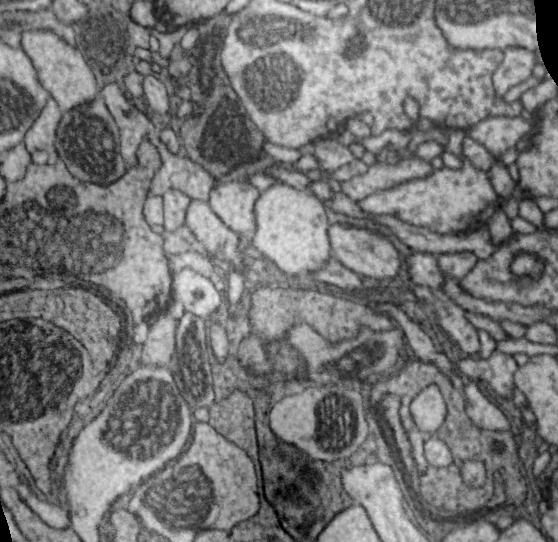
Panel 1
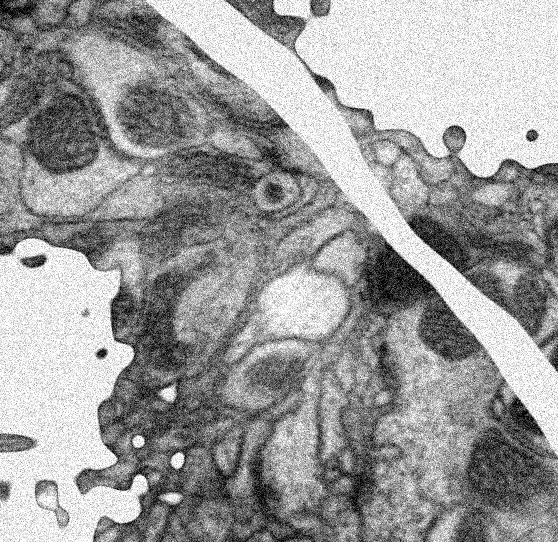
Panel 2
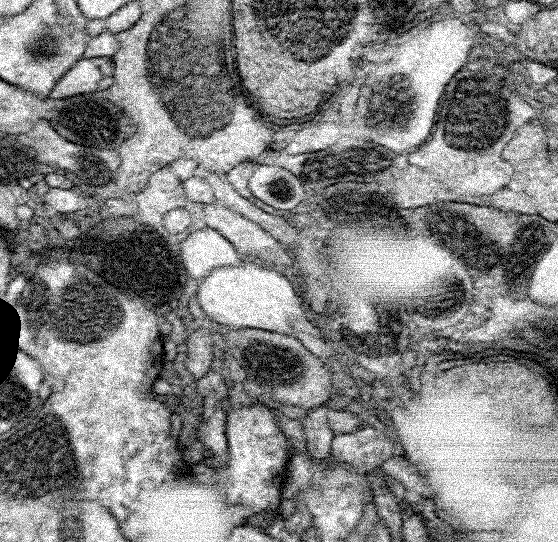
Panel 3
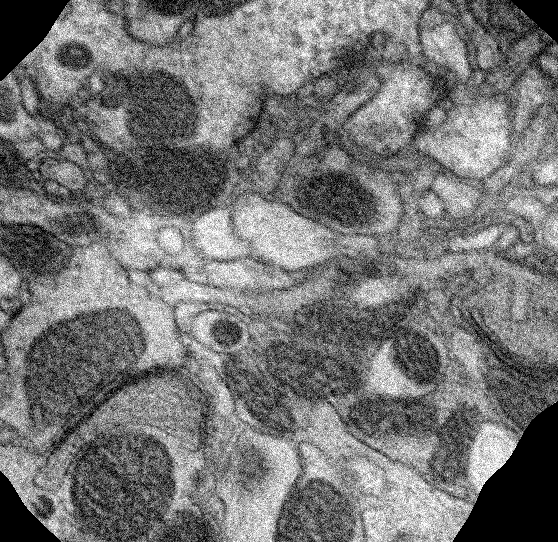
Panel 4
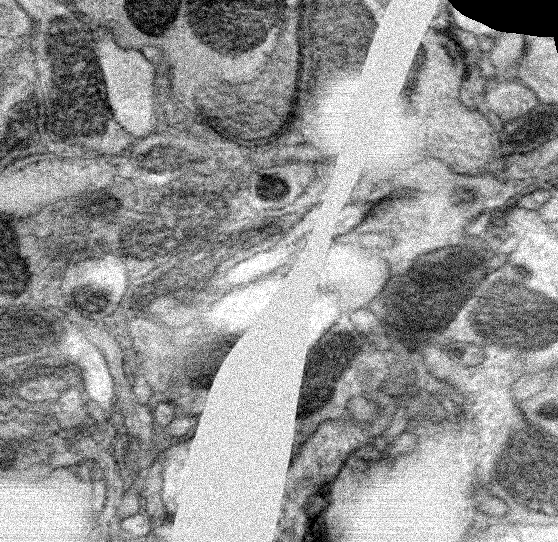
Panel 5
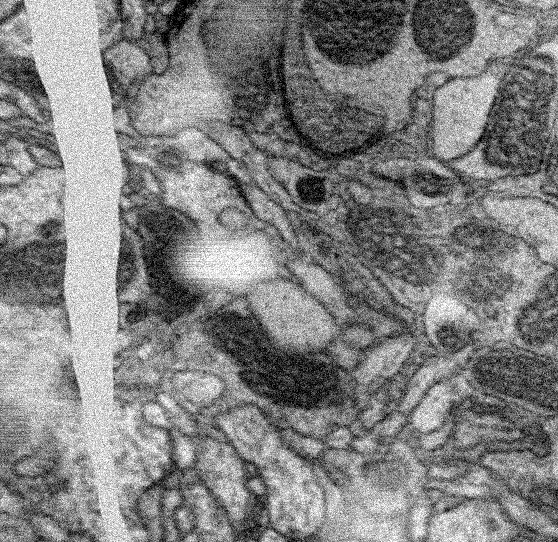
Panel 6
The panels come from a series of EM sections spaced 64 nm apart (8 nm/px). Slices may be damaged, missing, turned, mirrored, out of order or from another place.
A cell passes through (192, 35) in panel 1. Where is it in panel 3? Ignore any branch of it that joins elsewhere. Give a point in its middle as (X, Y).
(19, 254)

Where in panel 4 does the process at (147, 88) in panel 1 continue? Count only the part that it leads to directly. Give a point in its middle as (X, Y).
(67, 173)

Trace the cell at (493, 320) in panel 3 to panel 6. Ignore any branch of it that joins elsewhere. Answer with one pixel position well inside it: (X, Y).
(427, 416)

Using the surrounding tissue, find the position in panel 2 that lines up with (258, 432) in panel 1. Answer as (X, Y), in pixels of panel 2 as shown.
(114, 223)

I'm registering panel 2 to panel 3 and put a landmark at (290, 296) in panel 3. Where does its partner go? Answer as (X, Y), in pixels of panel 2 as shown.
(260, 302)

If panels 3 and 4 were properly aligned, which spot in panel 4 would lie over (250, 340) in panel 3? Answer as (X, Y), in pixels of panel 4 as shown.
(305, 201)

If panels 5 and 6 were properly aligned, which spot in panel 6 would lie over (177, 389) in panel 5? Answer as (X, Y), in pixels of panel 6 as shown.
(330, 411)

